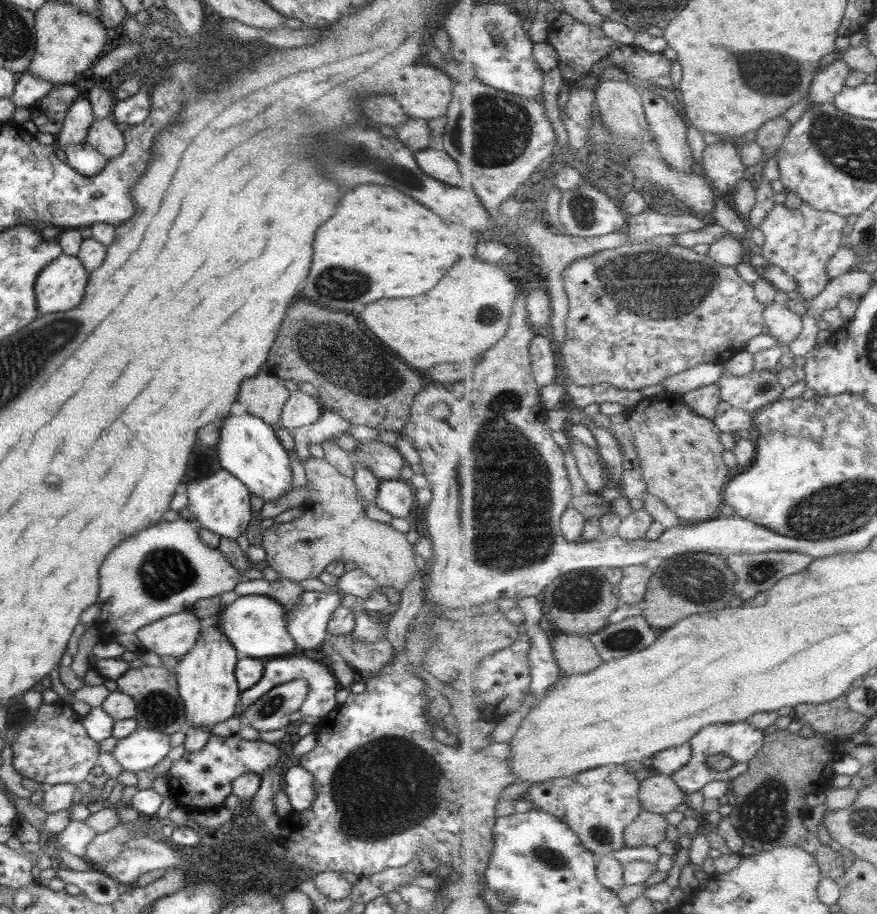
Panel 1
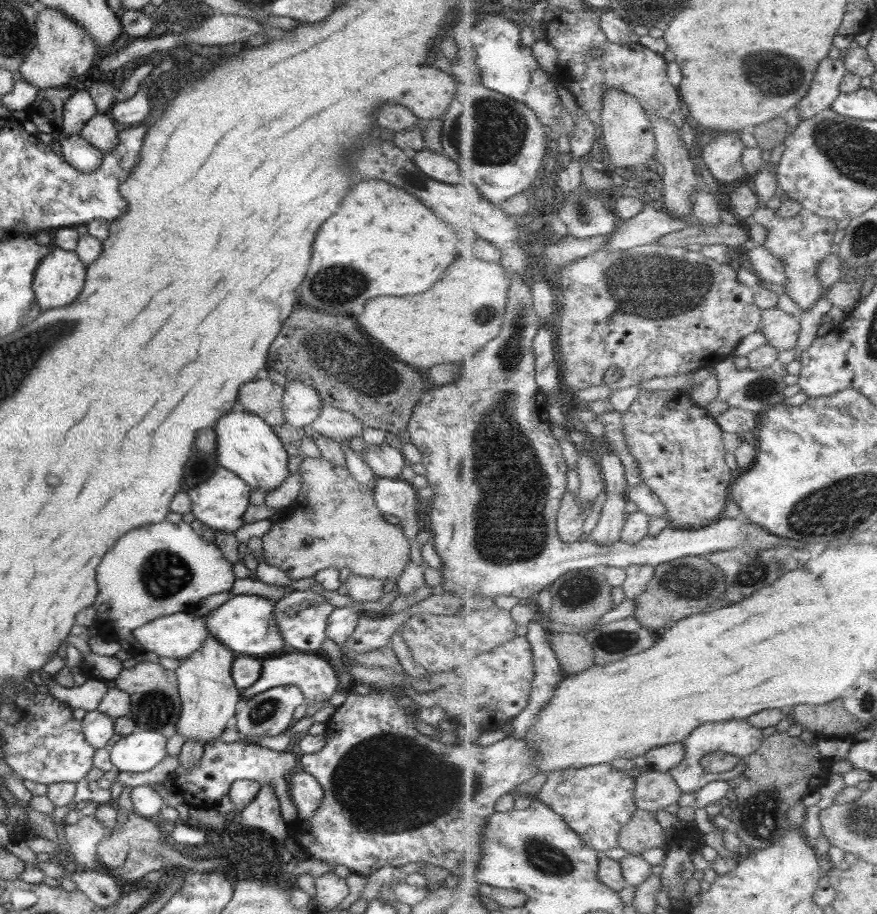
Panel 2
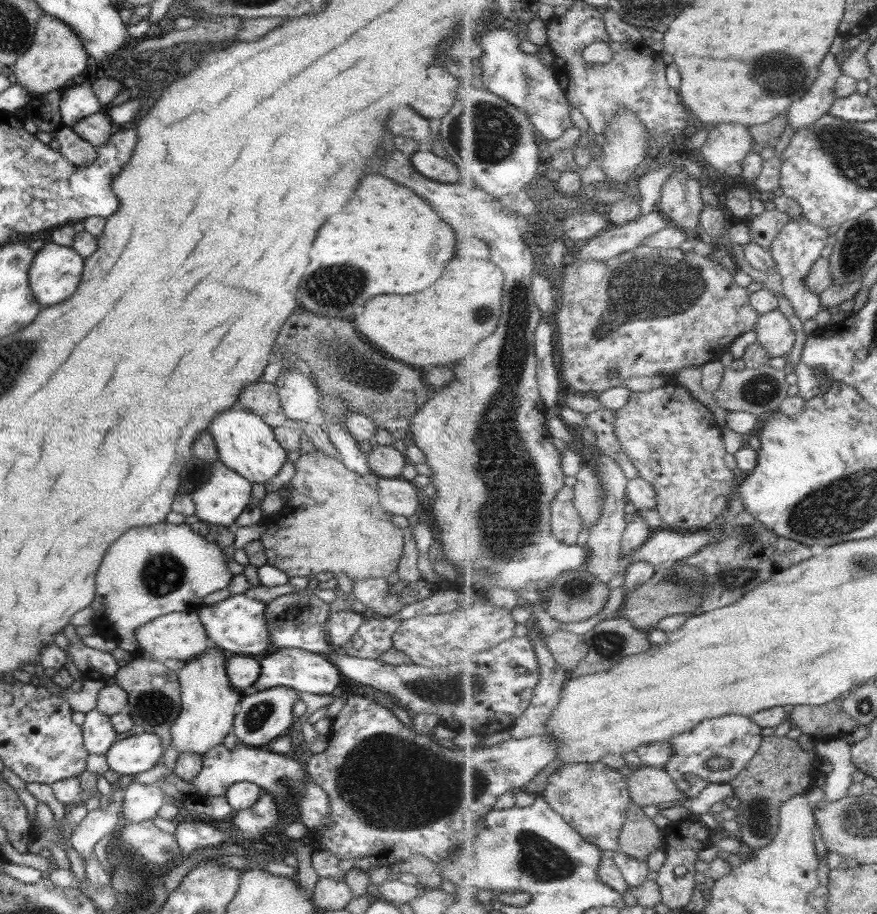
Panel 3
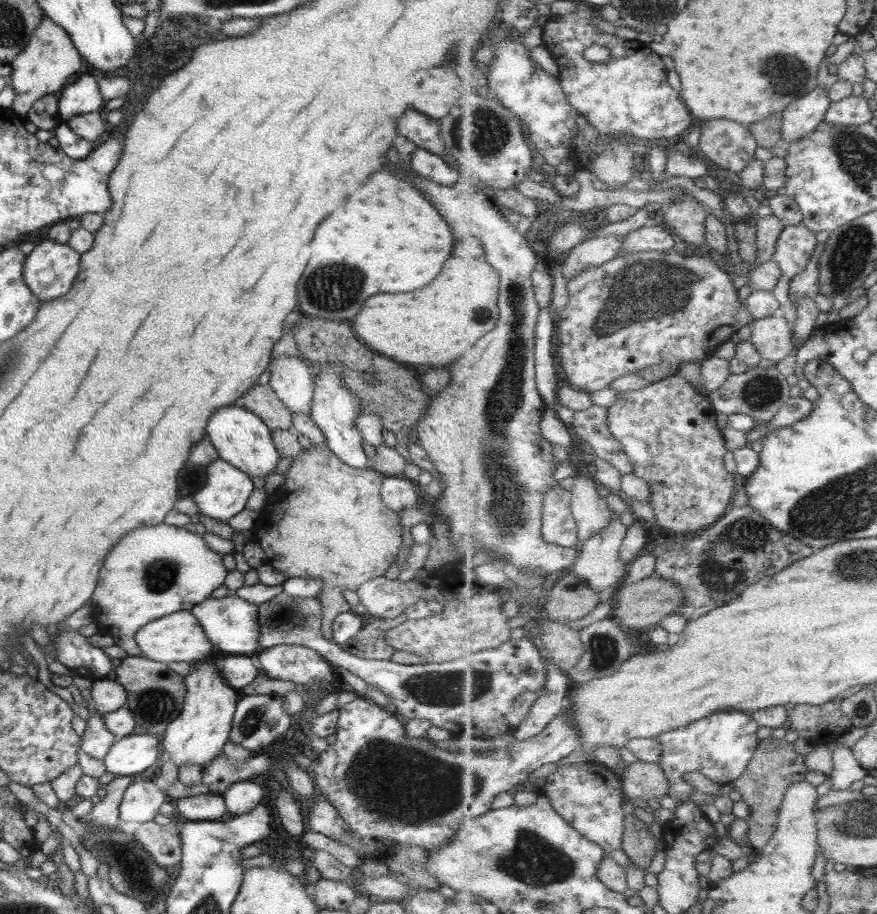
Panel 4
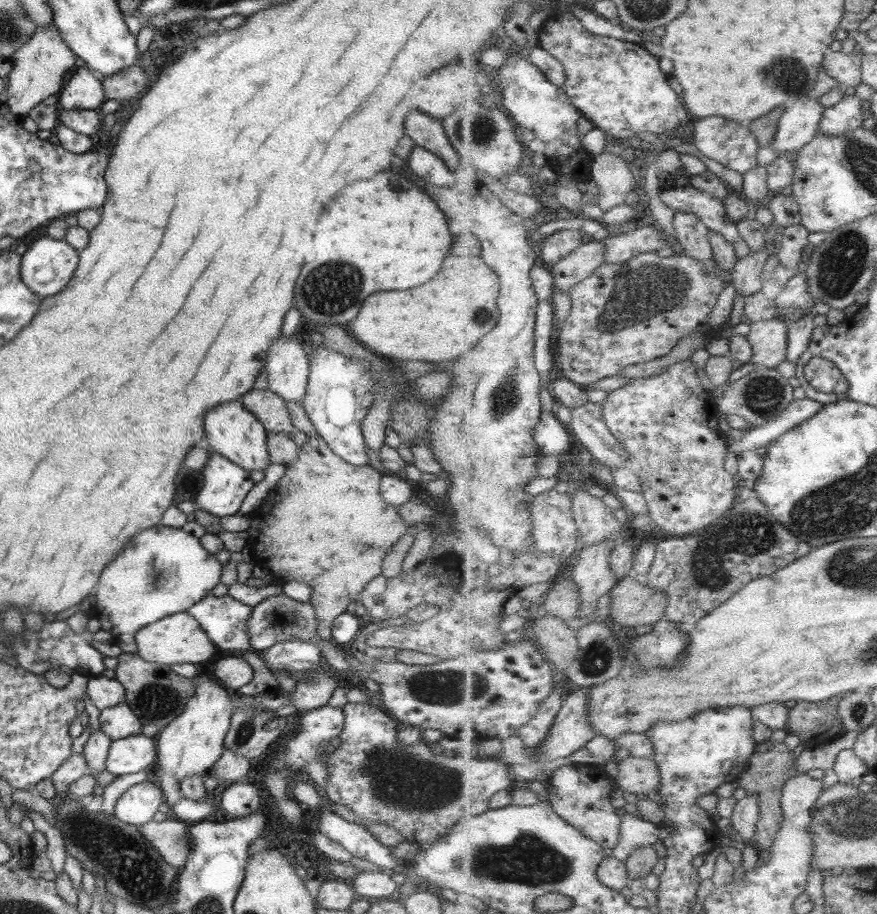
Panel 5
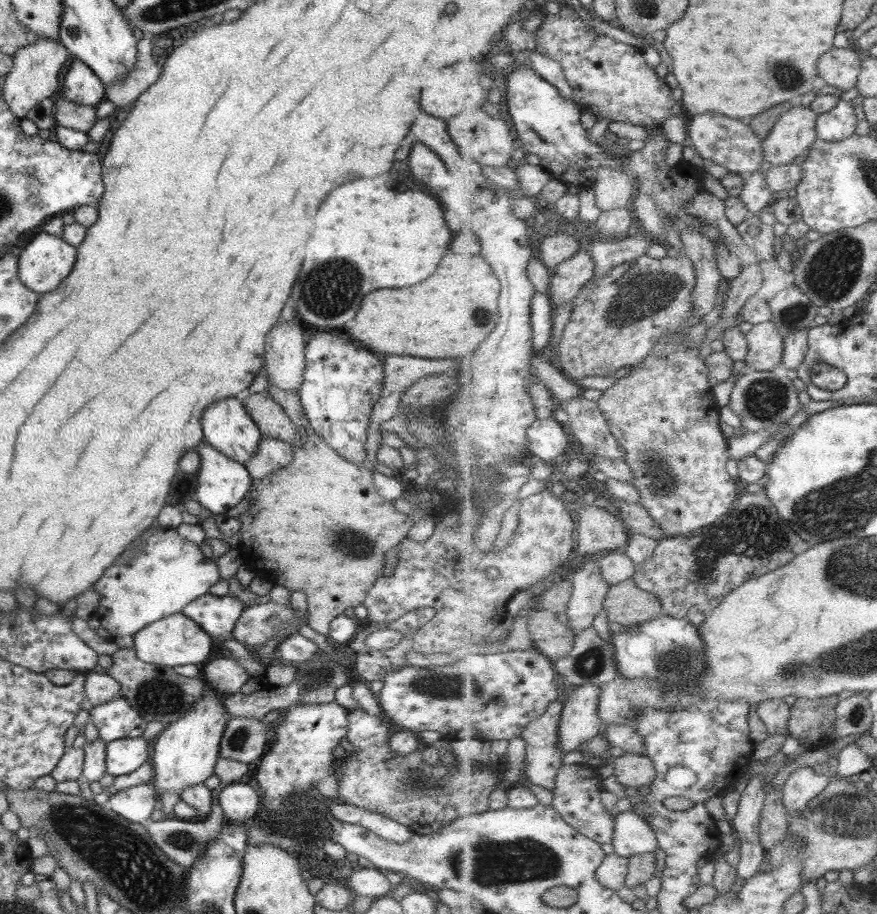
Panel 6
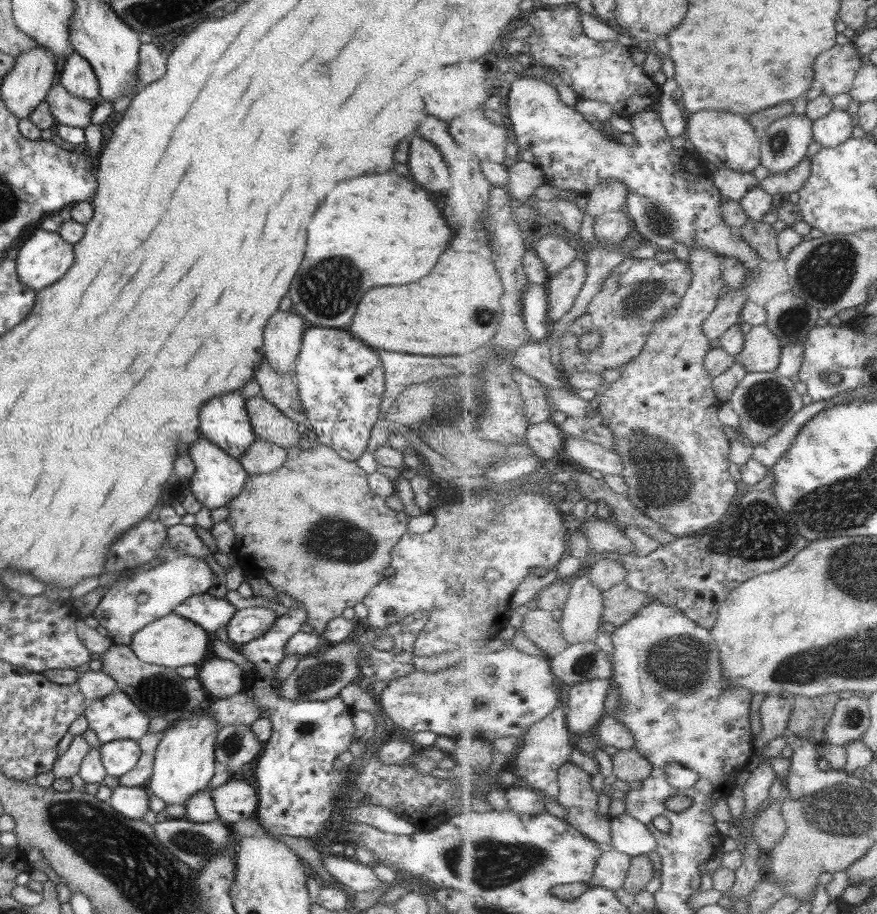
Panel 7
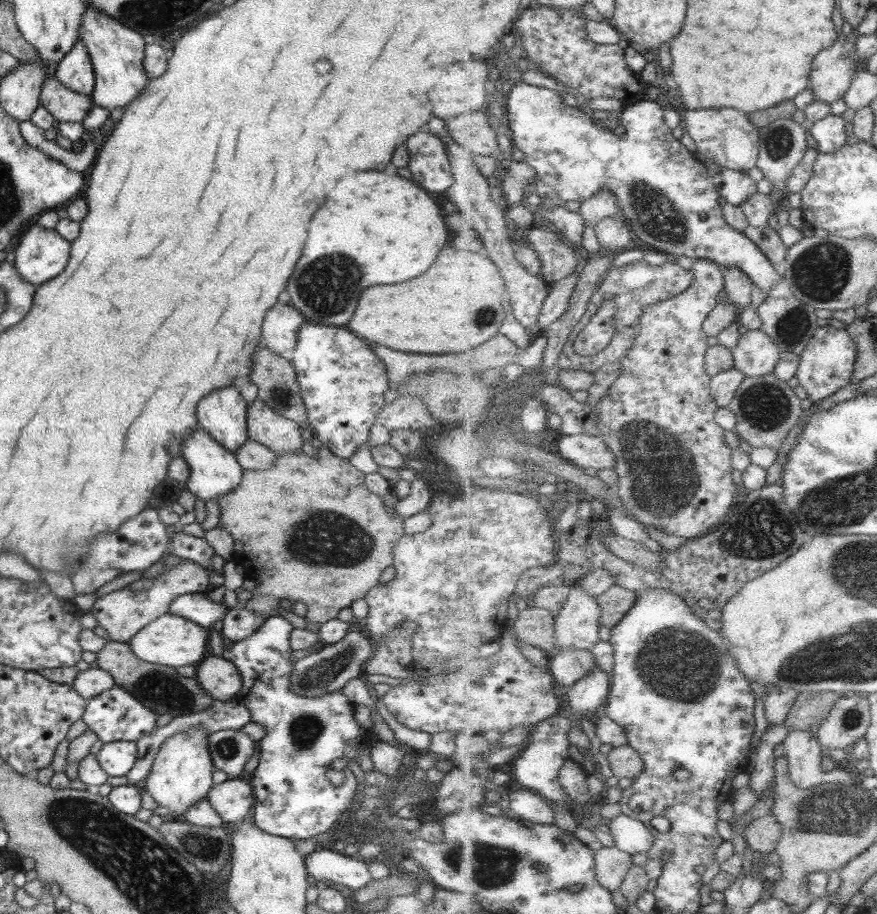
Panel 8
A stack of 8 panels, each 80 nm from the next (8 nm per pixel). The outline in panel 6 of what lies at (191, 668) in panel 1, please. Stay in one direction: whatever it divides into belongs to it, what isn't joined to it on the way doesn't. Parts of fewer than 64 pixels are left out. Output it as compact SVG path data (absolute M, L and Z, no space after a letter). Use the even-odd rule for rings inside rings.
M206 687L201 698L179 717L179 720L166 725L151 743L151 764L155 779L152 785L158 795L173 791L179 795L183 789L201 784L213 775L213 768L219 756L219 742L229 720L222 707L223 696Z

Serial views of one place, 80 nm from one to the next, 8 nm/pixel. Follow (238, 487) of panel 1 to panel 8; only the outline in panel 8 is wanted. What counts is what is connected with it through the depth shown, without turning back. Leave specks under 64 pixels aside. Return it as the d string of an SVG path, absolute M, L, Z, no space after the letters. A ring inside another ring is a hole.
M199 426L184 436L180 449L180 456L187 463L189 469L185 488L207 505L215 500L216 496L231 492L241 480L243 470L235 460L234 453L225 450Z

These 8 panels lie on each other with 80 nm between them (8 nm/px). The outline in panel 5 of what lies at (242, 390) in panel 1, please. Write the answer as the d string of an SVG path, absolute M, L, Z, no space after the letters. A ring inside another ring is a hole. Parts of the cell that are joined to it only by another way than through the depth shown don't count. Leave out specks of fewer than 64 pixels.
M251 389L243 394L238 401L247 412L250 412L262 424L266 434L279 434L281 432L285 435L291 435L293 433L294 426L292 425L292 420L287 412L284 400L279 396L272 394L266 389Z

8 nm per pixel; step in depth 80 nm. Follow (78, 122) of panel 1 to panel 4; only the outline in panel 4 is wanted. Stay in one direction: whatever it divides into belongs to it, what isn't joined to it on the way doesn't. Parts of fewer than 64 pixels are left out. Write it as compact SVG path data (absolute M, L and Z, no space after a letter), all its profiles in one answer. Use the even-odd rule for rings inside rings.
M81 71L76 80L62 87L57 95L59 96L57 114L63 122L72 116L95 111L101 112L104 103L98 84L89 72Z

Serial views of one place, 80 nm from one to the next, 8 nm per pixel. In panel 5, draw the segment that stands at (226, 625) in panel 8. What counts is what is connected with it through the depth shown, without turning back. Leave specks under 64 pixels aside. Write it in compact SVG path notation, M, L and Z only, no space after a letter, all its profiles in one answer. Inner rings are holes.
M280 593L276 596L269 596L252 607L249 616L244 624L244 631L250 646L254 652L263 651L276 642L283 642L293 639L315 643L316 639L316 618L313 614L312 604L308 601L300 602L297 599L289 598Z

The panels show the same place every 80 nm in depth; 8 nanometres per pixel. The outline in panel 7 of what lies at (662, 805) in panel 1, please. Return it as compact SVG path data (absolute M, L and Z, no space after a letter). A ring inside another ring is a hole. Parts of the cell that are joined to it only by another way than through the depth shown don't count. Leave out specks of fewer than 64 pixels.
M636 749L623 750L612 756L612 764L614 765L614 775L627 782L643 782L647 778L653 776L653 765L649 763L647 757L643 757Z

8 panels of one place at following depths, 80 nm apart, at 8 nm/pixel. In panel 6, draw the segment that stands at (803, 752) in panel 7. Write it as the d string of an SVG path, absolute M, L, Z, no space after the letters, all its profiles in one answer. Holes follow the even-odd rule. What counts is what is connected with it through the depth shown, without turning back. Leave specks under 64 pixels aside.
M799 768L797 772L791 773L782 787L789 818L802 817L809 804L820 796L835 778L828 774L817 774L813 768Z

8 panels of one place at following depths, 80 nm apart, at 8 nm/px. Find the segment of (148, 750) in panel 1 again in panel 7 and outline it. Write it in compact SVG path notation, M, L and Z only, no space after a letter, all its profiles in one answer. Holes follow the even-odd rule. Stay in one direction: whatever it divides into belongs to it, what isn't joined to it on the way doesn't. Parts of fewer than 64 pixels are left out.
M115 740L99 747L101 765L105 773L118 778L135 767L139 754L139 745L133 740Z

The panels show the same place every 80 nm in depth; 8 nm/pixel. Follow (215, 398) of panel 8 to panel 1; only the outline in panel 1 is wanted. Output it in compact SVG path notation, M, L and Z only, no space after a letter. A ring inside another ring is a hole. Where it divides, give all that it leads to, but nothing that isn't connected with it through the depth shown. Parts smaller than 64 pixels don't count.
M247 412L238 416L228 415L222 419L216 444L220 468L240 480L251 495L262 498L264 502L277 500L277 496L283 494L291 482L287 451L275 437L273 430L272 425L265 424L260 418Z

